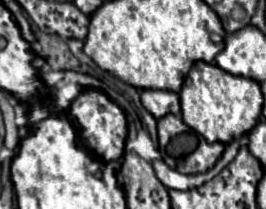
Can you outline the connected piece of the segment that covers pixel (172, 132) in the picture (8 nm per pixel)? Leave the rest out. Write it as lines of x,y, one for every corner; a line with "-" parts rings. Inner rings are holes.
169,114
159,118
159,152
167,166
181,174
199,174
215,166
225,150
225,144
215,142
201,146
203,138
193,132
179,116

